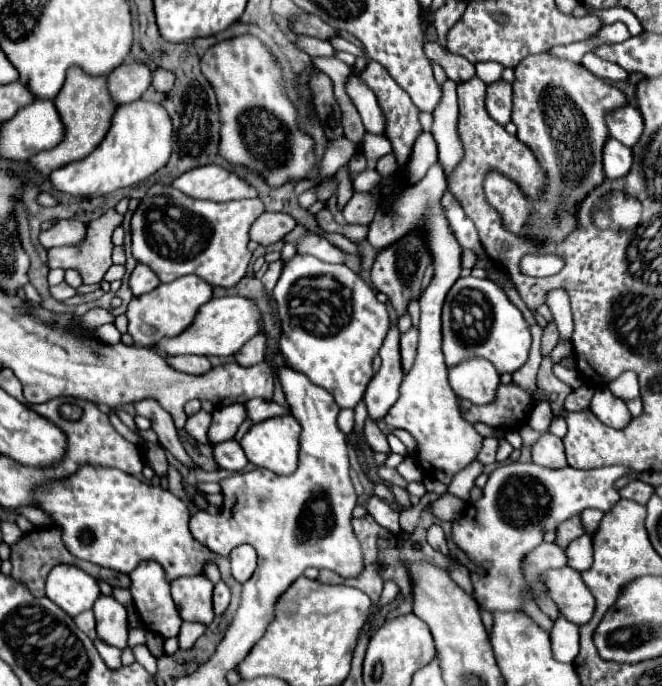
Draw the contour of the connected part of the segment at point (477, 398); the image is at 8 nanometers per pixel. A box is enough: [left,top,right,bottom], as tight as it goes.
[449,359,499,405]

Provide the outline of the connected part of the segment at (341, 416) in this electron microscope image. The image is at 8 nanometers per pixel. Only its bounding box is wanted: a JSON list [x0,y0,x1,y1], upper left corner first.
[337,409,355,433]

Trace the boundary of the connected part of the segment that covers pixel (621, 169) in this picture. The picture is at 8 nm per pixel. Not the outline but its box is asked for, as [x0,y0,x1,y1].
[603,139,633,179]

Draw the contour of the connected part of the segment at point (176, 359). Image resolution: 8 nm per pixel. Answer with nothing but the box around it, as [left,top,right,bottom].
[167,355,211,375]

